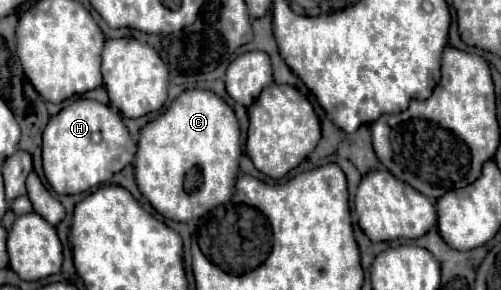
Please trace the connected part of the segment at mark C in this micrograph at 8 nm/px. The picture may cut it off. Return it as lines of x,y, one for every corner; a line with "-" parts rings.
186,90
170,104
166,112
140,130
134,176
140,192
162,216
176,222
188,222
192,218
202,218
210,210
230,200
234,182
238,178
241,155
240,128
234,110
210,90

